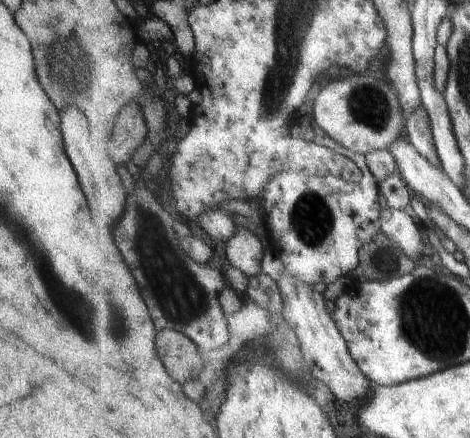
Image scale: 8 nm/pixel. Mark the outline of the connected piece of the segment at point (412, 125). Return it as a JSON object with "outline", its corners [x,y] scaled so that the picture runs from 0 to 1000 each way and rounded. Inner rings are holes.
{"outline":[[[900,237],[866,274],[862,297],[872,324],[894,345],[894,352],[902,361],[915,363],[919,374],[936,381],[940,363],[917,290],[917,269]]]}

